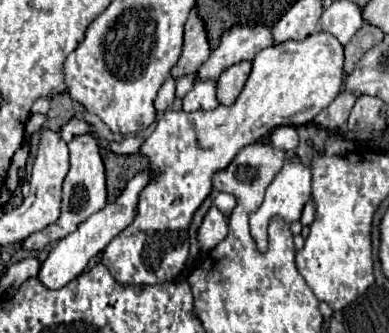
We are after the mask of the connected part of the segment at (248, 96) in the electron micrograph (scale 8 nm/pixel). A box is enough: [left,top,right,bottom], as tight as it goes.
[102,32,344,284]

